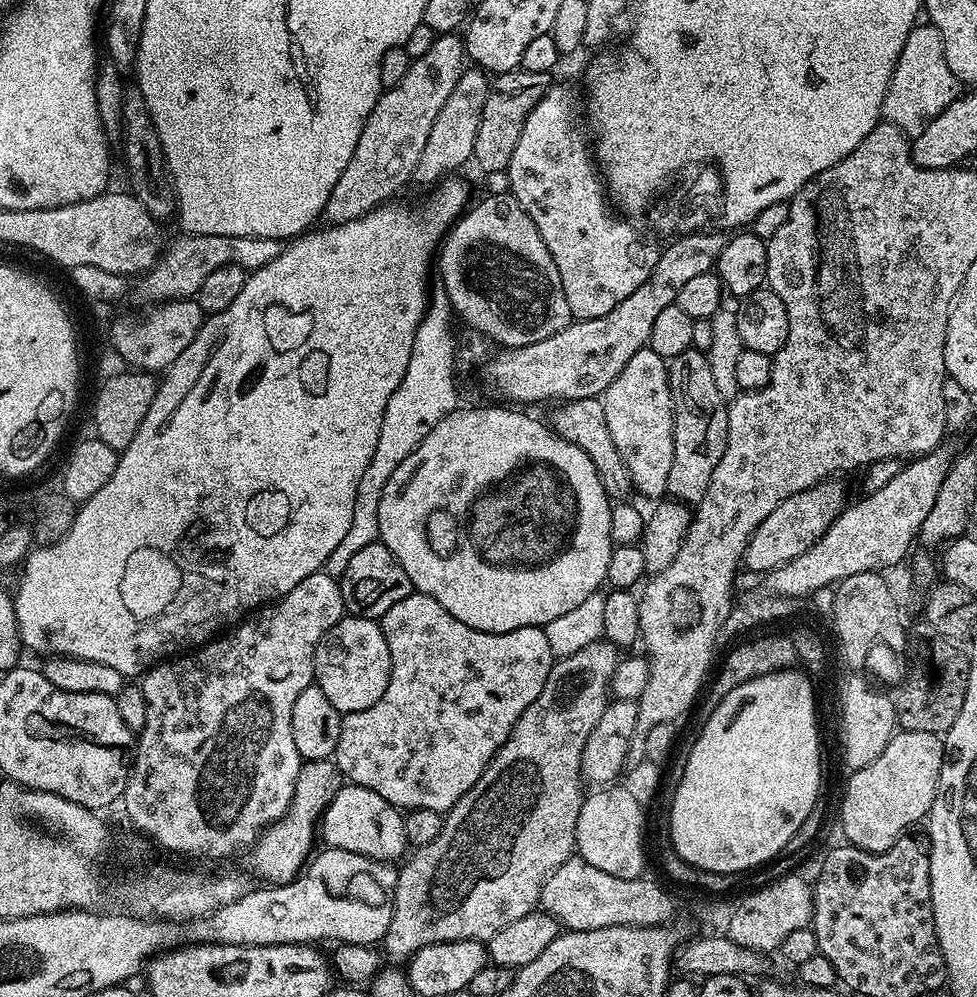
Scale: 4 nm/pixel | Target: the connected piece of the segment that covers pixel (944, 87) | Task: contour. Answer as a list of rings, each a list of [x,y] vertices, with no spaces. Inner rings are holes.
[[[931,22],[917,23],[902,46],[902,54],[896,63],[894,74],[888,83],[888,93],[884,99],[883,119],[898,126],[905,136],[915,138],[958,95],[958,81],[950,66],[946,66],[946,54],[942,46],[942,34]]]

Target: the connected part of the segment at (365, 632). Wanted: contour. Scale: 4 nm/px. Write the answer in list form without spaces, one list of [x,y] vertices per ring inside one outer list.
[[[345,614],[318,642],[314,670],[314,682],[322,694],[326,694],[334,710],[343,714],[374,706],[374,702],[386,694],[390,682],[390,646],[386,646],[379,623]]]

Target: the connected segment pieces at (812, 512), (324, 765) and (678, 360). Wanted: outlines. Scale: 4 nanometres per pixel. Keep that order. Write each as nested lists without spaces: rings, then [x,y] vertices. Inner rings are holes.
[[[843,479],[821,480],[814,487],[794,494],[794,498],[786,498],[786,502],[776,507],[766,517],[766,522],[762,522],[758,530],[754,530],[744,551],[743,567],[752,572],[767,574],[773,568],[780,568],[786,562],[806,554],[806,550],[810,550],[810,546],[814,546],[814,542],[818,542],[822,534],[826,534],[828,527],[838,519],[846,507],[844,484],[840,480]]]
[[[335,759],[303,761],[288,812],[281,820],[274,821],[261,832],[247,853],[248,864],[253,872],[251,875],[261,876],[264,879],[261,881],[269,885],[285,884],[300,875],[313,855],[312,839],[317,839],[318,825],[323,817],[324,807],[332,801],[334,794],[338,794],[338,790],[344,787],[345,783]]]
[[[694,347],[687,348],[682,354],[671,357],[668,364],[668,381],[674,414],[674,462],[670,466],[670,478],[666,478],[667,495],[673,500],[695,506],[703,500],[710,486],[714,469],[724,453],[728,437],[728,404],[718,394],[718,386],[714,386],[714,377],[710,371],[707,355]]]

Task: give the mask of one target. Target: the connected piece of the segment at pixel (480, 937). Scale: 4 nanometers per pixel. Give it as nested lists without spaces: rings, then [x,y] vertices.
[[[603,638],[596,640],[590,646],[582,646],[582,650],[578,650],[578,654],[561,656],[553,663],[550,674],[546,678],[546,686],[542,686],[542,694],[538,694],[538,698],[534,698],[534,702],[530,702],[530,706],[526,706],[526,710],[522,714],[522,718],[518,718],[510,738],[506,738],[506,742],[496,751],[494,758],[486,766],[482,778],[478,778],[478,782],[474,782],[474,786],[470,786],[470,790],[466,794],[462,794],[462,798],[458,798],[458,802],[444,816],[444,825],[438,838],[434,838],[434,842],[430,842],[426,846],[415,849],[411,853],[412,860],[405,859],[403,861],[404,869],[401,867],[397,871],[394,902],[392,903],[392,921],[382,941],[385,953],[388,951],[394,959],[404,962],[415,952],[431,944],[454,942],[455,940],[487,942],[494,934],[498,934],[498,930],[502,930],[502,926],[510,926],[510,922],[518,922],[518,918],[526,918],[526,914],[537,911],[542,886],[548,881],[548,876],[552,872],[556,872],[558,866],[562,866],[562,862],[569,860],[576,852],[575,826],[578,824],[578,814],[580,807],[584,805],[586,795],[586,788],[580,774],[582,750],[586,746],[586,738],[590,738],[590,730],[594,730],[594,726],[598,726],[598,718],[602,718],[602,714],[608,709],[612,675],[617,663],[616,645]]]

